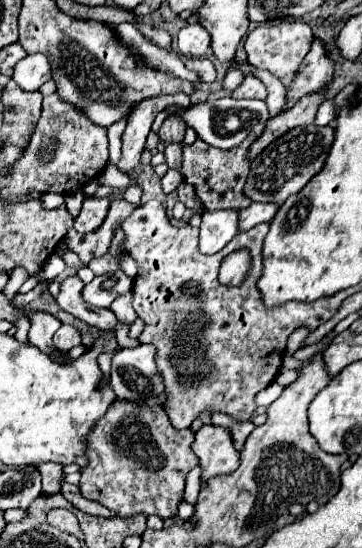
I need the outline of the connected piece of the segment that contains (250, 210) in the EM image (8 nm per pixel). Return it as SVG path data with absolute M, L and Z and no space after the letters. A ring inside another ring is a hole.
M253 202L253 204L249 204L247 208L243 208L237 214L239 230L247 232L247 230L251 230L253 226L257 226L261 222L271 222L275 212L277 212L277 206L273 206L273 204L263 204L263 202L257 204L257 202Z

